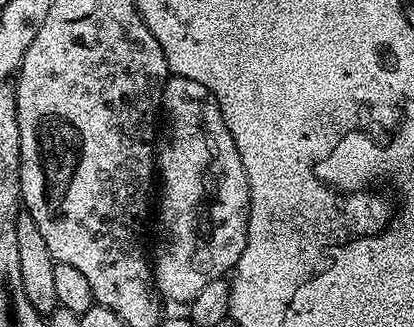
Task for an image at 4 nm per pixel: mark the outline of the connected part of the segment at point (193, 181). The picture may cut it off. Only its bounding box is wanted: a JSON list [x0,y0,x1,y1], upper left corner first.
[153,75,251,303]

